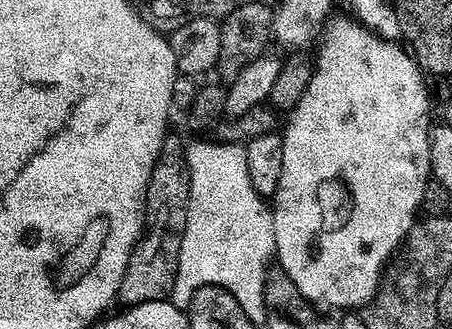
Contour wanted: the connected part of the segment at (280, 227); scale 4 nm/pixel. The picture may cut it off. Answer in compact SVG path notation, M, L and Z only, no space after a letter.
M349 18L349 20L333 20L330 19L324 25L323 31L325 33L321 36L321 45L317 48L317 56L315 52L315 59L313 60L313 73L311 80L307 82L307 90L303 90L303 98L299 98L299 102L293 107L292 112L288 113L289 120L283 124L283 131L281 132L281 141L283 142L283 174L279 174L279 186L277 193L271 197L271 207L273 209L273 229L275 230L275 260L276 263L284 270L291 278L291 282L295 282L295 286L299 286L299 290L304 296L309 299L314 305L322 306L326 304L329 308L345 308L341 310L357 310L369 303L374 296L377 295L378 287L381 283L383 269L390 263L391 257L396 253L397 249L401 247L401 241L404 240L405 235L411 231L415 221L418 219L419 213L417 211L421 208L421 199L425 196L425 187L431 184L431 173L429 170L429 141L431 139L431 119L429 120L429 92L425 89L426 77L423 75L423 69L416 59L404 47L400 48L398 41L387 40L384 36L378 36L372 29L365 27L364 24L358 22L356 19Z

